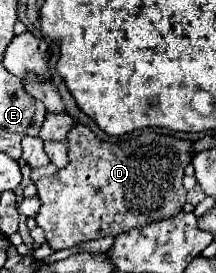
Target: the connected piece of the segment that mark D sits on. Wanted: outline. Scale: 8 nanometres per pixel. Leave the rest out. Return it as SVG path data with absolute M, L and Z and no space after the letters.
M76 124L68 134L68 144L68 168L36 182L42 200L36 224L44 230L52 250L116 236L170 218L182 210L186 202L182 168L192 160L192 142L162 134L160 130L144 130L134 138L100 140L88 126Z

